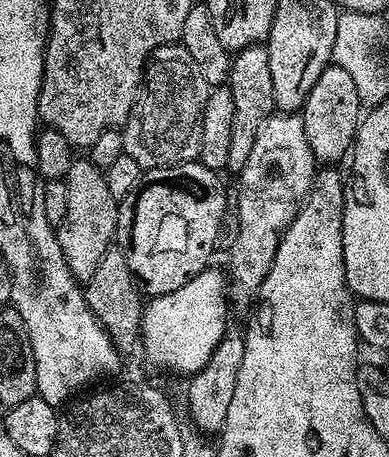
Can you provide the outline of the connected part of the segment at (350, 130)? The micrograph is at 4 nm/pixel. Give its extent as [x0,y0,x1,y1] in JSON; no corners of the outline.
[301,63,361,166]

